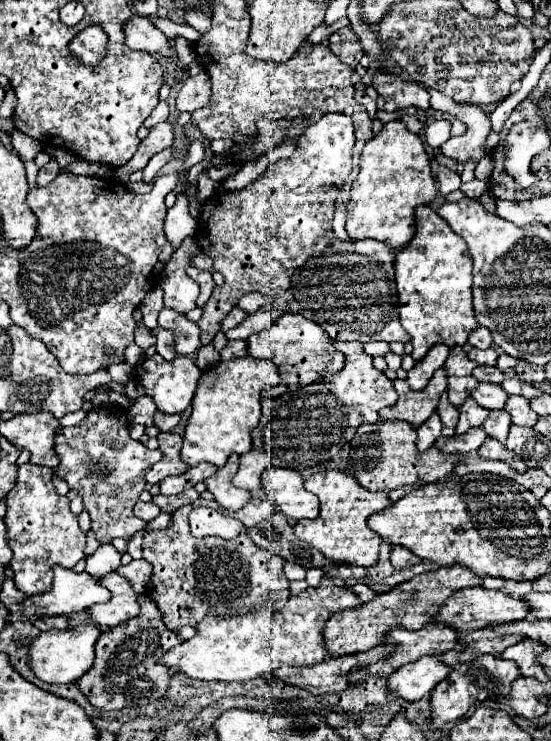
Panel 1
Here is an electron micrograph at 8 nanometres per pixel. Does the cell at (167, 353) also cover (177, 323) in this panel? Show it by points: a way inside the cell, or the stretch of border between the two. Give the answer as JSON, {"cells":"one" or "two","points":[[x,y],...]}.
{"cells":"two","points":[[159,326],[161,328],[171,330],[171,332],[173,333],[174,347],[178,355]]}

